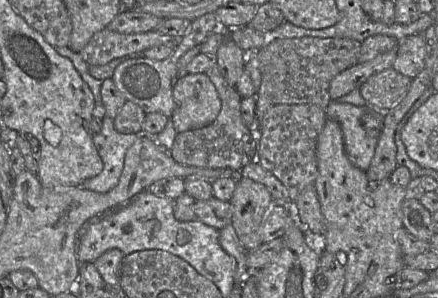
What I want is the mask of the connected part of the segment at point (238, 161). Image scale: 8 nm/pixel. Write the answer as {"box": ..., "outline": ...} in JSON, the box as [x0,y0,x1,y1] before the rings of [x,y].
{"box":[169,56,257,172],"outline":[[[214,56],[205,74],[214,84],[221,100],[220,113],[208,126],[177,133],[169,153],[177,163],[182,165],[207,169],[231,169],[239,172],[244,166],[257,159],[256,130],[244,124],[240,111],[242,97],[236,88],[228,85]]]}

